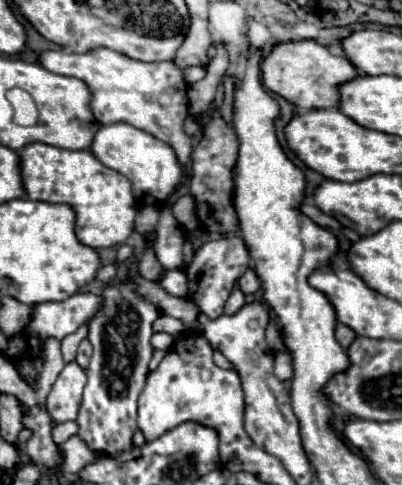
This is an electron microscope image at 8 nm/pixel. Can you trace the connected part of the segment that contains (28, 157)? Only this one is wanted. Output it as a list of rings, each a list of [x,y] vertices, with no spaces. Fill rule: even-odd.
[[[35,142],[21,148],[19,158],[25,194],[31,200],[69,204],[77,214],[75,236],[81,244],[93,250],[111,248],[115,244],[123,244],[133,232],[135,200],[129,180],[123,174],[103,166],[89,150],[73,152]]]

